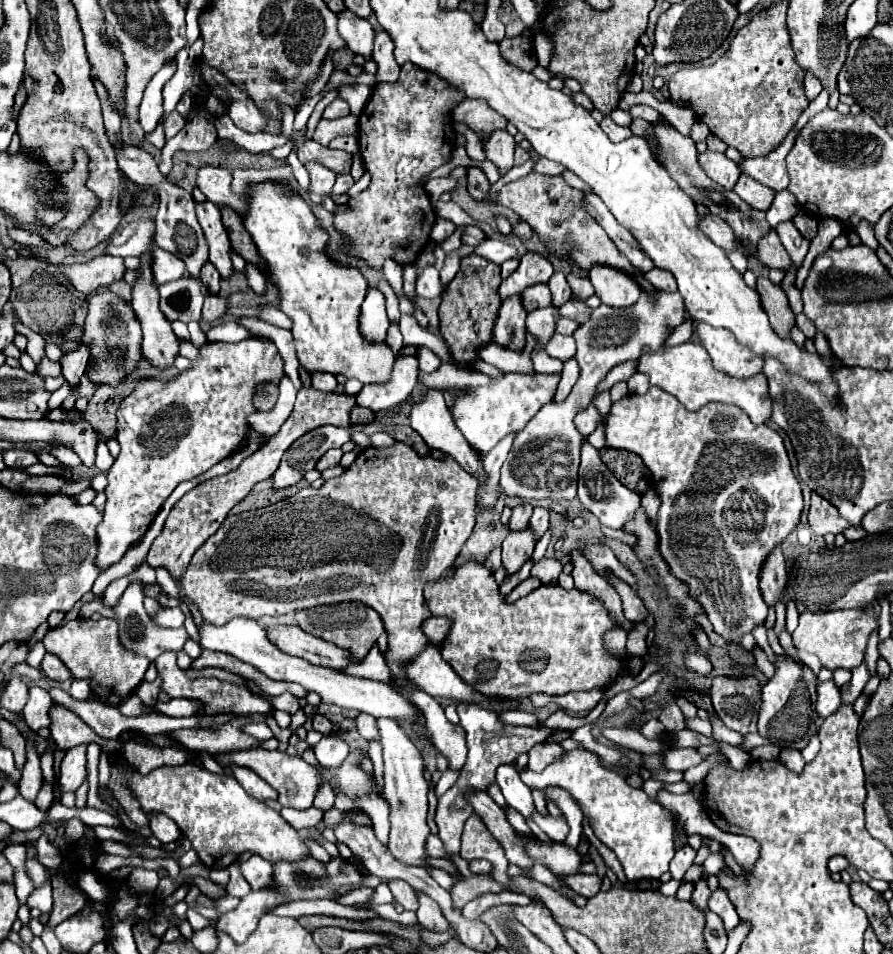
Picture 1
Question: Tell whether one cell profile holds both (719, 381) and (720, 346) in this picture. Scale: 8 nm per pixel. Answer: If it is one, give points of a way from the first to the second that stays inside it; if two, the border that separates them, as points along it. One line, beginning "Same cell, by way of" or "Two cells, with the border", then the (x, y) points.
Two cells, with the border (700, 343), (708, 351), (714, 368), (730, 376), (751, 378), (763, 373)

